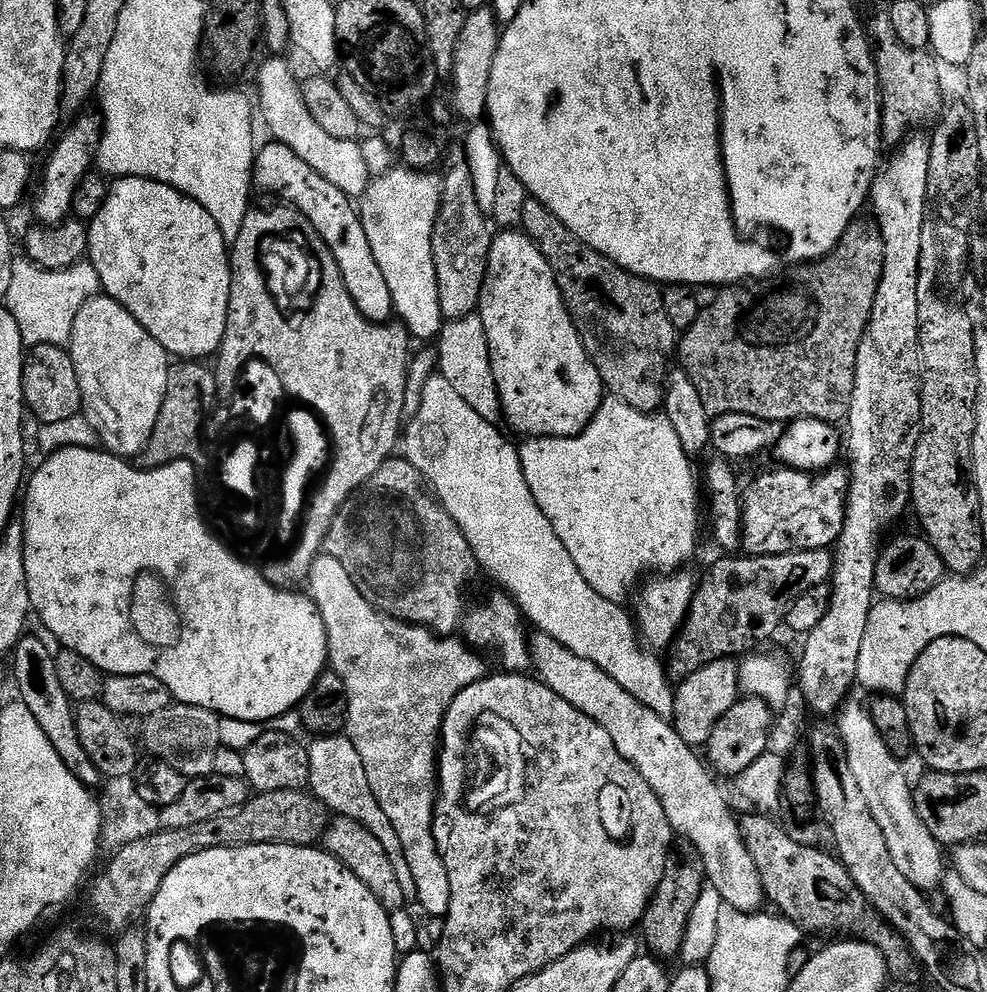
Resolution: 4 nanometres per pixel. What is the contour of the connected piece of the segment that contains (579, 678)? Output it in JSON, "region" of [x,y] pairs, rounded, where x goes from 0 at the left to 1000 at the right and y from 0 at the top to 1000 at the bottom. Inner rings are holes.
{"region":[[[544,636],[542,640],[537,645],[539,673],[542,680],[550,685],[557,696],[561,696],[561,700],[565,700],[565,704],[573,704],[573,708],[578,708],[578,712],[582,712],[593,718],[598,724],[602,724],[602,728],[609,730],[614,736],[614,740],[618,740],[618,744],[622,744],[622,752],[626,752],[626,758],[630,760],[630,764],[637,766],[646,776],[646,780],[650,780],[650,784],[655,784],[655,788],[659,788],[659,794],[663,796],[663,800],[667,800],[667,804],[671,808],[671,817],[675,817],[675,825],[681,830],[682,840],[689,842],[690,839],[693,842],[690,844],[696,850],[704,852],[707,859],[711,861],[711,869],[715,869],[716,890],[720,894],[721,891],[725,894],[726,901],[724,900],[724,902],[737,914],[763,921],[769,920],[769,915],[775,914],[776,904],[772,885],[768,881],[768,873],[764,873],[764,865],[760,865],[760,857],[756,853],[750,836],[750,827],[742,824],[742,815],[738,811],[733,796],[725,791],[726,783],[722,781],[718,771],[710,763],[710,767],[705,763],[708,762],[706,755],[691,748],[691,744],[685,739],[685,734],[680,728],[663,720],[663,716],[659,716],[650,708],[646,708],[646,704],[634,700],[634,696],[630,696],[630,692],[626,692],[626,688],[622,688],[622,683],[618,683],[618,679],[614,679],[614,675],[602,671],[602,667],[598,667],[594,663],[586,663],[586,659],[582,659],[582,655],[578,655],[569,647],[557,643],[557,639],[553,637]]]}

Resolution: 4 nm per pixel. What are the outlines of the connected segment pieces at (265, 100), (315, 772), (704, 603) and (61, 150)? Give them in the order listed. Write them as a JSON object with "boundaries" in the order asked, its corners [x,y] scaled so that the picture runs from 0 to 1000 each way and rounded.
{"boundaries":[[[[268,59],[261,69],[261,74],[263,73],[263,105],[261,101],[261,109],[262,112],[263,109],[267,112],[268,123],[272,124],[273,131],[280,136],[277,138],[283,144],[294,147],[294,151],[298,151],[298,155],[302,155],[302,159],[306,159],[306,163],[310,163],[315,169],[322,171],[322,175],[326,175],[326,179],[330,179],[330,183],[338,183],[338,188],[345,190],[354,200],[368,198],[370,190],[375,184],[375,174],[368,159],[366,146],[361,141],[348,141],[347,139],[338,139],[335,135],[330,135],[329,131],[322,127],[322,123],[318,121],[318,117],[311,109],[307,99],[306,85],[295,74],[291,59],[276,59],[280,60],[270,61],[271,59]]],[[[352,741],[326,742],[315,747],[312,754],[314,764],[314,780],[311,793],[316,801],[323,804],[332,814],[333,820],[340,823],[359,825],[359,829],[367,829],[387,853],[391,853],[391,861],[395,861],[395,869],[399,869],[399,881],[403,881],[403,889],[407,889],[407,897],[411,901],[420,900],[419,881],[415,881],[415,873],[411,873],[411,861],[407,853],[407,845],[399,833],[395,833],[395,825],[383,813],[383,804],[379,804],[379,796],[375,796],[375,784],[371,784],[371,772],[367,772],[367,763],[359,756],[359,748]]],[[[838,552],[804,555],[792,559],[751,561],[732,563],[726,569],[718,571],[717,578],[713,582],[711,580],[708,582],[697,621],[681,647],[679,654],[681,662],[675,665],[678,685],[688,688],[699,679],[711,675],[711,671],[719,667],[750,663],[769,654],[766,653],[769,649],[776,648],[790,632],[792,634],[795,632],[800,611],[810,601],[817,599],[817,595],[822,595],[825,591],[840,588],[843,584],[845,560]]],[[[100,116],[81,117],[69,129],[69,134],[56,142],[57,150],[45,169],[45,182],[41,185],[41,195],[36,198],[36,218],[42,227],[60,228],[70,221],[75,204],[75,192],[79,192],[79,183],[94,168],[97,148],[101,146],[103,121]]]]}

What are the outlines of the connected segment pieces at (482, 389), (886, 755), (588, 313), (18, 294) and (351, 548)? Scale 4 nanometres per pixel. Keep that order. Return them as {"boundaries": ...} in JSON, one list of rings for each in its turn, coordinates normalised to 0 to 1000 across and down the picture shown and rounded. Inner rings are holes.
{"boundaries":[[[[479,317],[472,321],[464,321],[463,323],[455,323],[451,326],[444,340],[444,375],[445,378],[452,381],[452,385],[456,385],[456,389],[460,389],[460,393],[464,393],[464,397],[468,397],[468,401],[472,401],[472,405],[476,405],[476,409],[480,409],[480,413],[484,413],[484,417],[488,417],[488,421],[503,425],[508,422],[509,412],[507,410],[507,398],[503,392],[501,385],[501,373],[496,365],[496,349],[492,341],[492,333],[488,329],[488,321],[485,317]]],[[[856,709],[850,715],[850,722],[849,737],[855,745],[857,764],[861,764],[861,773],[873,795],[873,801],[881,811],[886,826],[894,836],[894,842],[898,844],[898,854],[906,864],[906,873],[910,873],[911,879],[918,881],[918,885],[922,885],[928,895],[951,896],[958,878],[957,856],[946,845],[946,841],[938,837],[938,829],[930,825],[930,817],[924,803],[926,790],[923,785],[920,787],[920,782],[912,771],[915,769],[900,755],[898,748],[894,748],[894,740],[890,740],[890,732],[886,732],[874,709]]],[[[535,201],[530,213],[529,233],[547,248],[553,264],[557,264],[578,321],[590,341],[596,360],[612,383],[613,392],[621,400],[651,415],[664,416],[674,404],[677,378],[687,355],[687,334],[680,327],[679,318],[672,306],[672,293],[662,283],[635,274],[618,260],[606,256],[606,252],[597,246],[590,245],[549,204]]],[[[27,260],[12,263],[12,279],[6,303],[18,325],[25,348],[68,348],[73,342],[75,325],[89,302],[102,297],[99,272],[91,264],[82,264],[63,272],[47,272]]],[[[394,462],[394,464],[370,486],[369,491],[364,493],[364,495],[358,498],[358,500],[345,510],[342,518],[338,522],[338,526],[334,530],[334,534],[330,538],[327,555],[331,557],[331,559],[342,563],[342,567],[347,567],[347,571],[351,571],[355,583],[365,592],[365,598],[367,598],[384,617],[389,617],[392,621],[398,621],[401,625],[409,625],[412,629],[425,629],[427,633],[434,633],[437,637],[441,637],[447,641],[458,641],[459,638],[461,638],[461,633],[470,625],[470,596],[473,595],[474,588],[481,583],[482,577],[484,578],[482,560],[478,556],[478,551],[472,542],[472,538],[468,538],[464,526],[460,526],[460,522],[456,522],[456,518],[448,510],[448,506],[442,501],[441,496],[438,495],[438,489],[434,487],[433,482],[431,482],[414,464]]]]}

